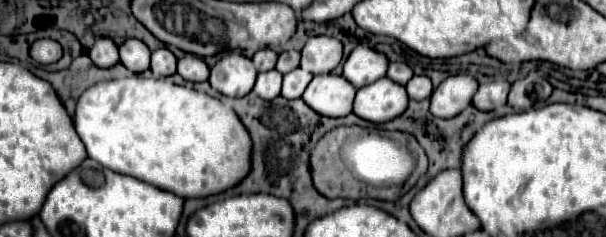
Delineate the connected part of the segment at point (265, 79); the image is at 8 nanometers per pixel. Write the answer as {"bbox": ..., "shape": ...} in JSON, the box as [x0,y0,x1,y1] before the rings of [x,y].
{"bbox":[253,69,283,101],"shape":[[[275,69],[273,71],[265,71],[265,73],[259,73],[253,91],[261,99],[271,101],[273,97],[277,97],[281,93],[281,79],[283,79],[283,75],[279,71],[275,71]]]}

